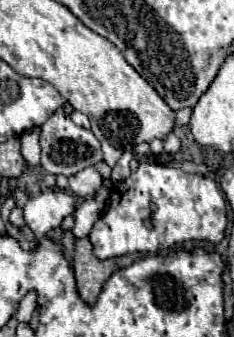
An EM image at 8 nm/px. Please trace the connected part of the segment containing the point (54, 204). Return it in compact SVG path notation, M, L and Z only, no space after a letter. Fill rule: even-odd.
M58 188L30 198L24 206L24 220L36 238L36 246L52 228L58 228L68 214L74 214L74 210L74 196Z

